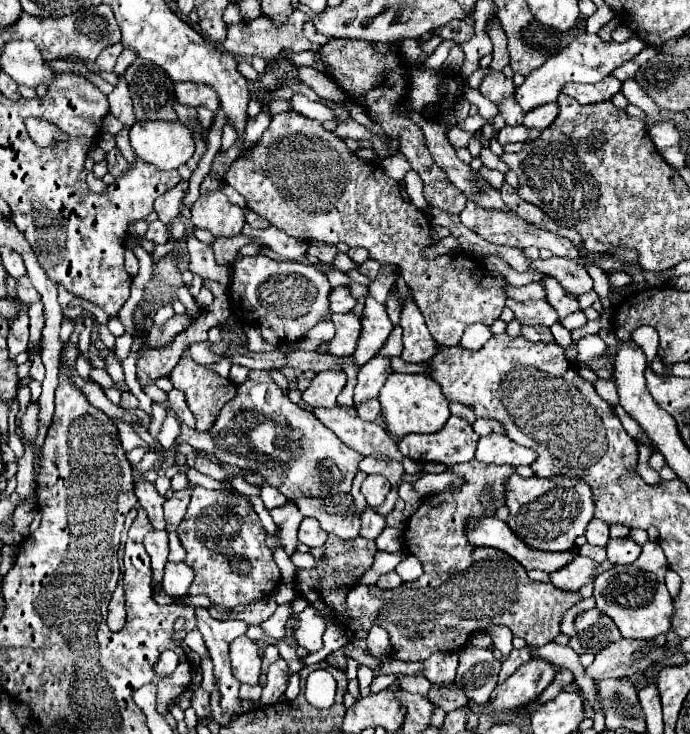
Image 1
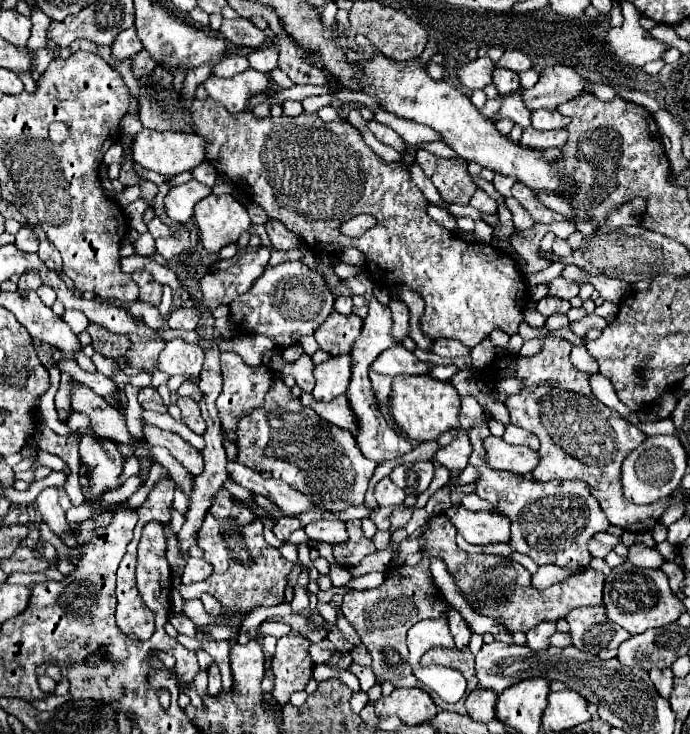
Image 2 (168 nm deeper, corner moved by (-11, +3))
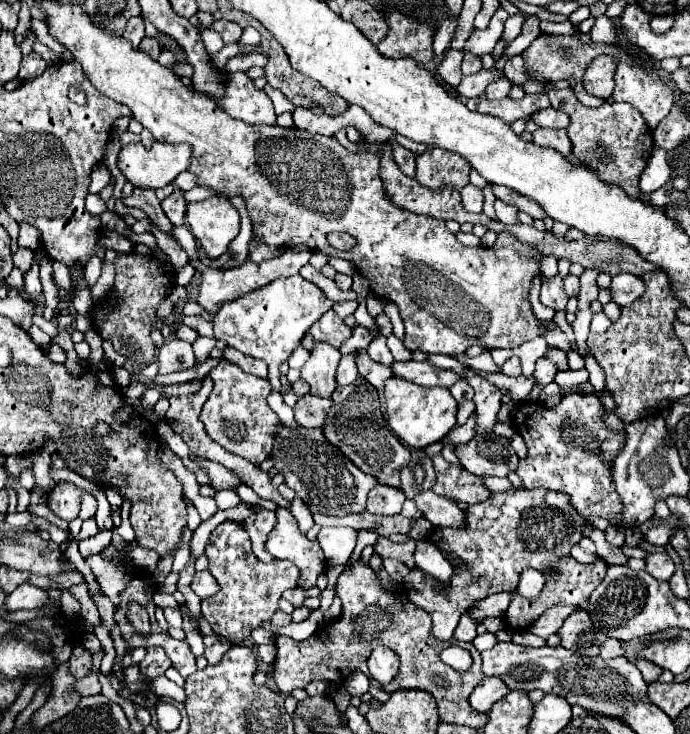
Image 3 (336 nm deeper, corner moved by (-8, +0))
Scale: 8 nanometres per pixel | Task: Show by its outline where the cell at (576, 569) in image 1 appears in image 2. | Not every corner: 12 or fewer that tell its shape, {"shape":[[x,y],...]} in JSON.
{"shape":[[547,564],[531,576],[533,586],[549,588],[561,582],[567,574],[579,570],[559,570]]}

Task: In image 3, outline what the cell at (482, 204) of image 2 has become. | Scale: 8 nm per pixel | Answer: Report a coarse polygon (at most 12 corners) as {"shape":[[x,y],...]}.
{"shape":[[466,185],[462,205],[470,213],[480,213],[484,205],[482,189]]}

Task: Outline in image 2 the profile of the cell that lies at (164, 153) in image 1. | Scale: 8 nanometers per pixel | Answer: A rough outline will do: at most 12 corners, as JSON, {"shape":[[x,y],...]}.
{"shape":[[141,130],[133,160],[165,178],[205,160],[205,140]]}

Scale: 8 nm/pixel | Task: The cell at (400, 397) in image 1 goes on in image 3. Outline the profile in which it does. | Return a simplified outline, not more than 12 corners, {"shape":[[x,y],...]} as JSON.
{"shape":[[386,381],[388,429],[426,449],[456,425],[448,387]]}

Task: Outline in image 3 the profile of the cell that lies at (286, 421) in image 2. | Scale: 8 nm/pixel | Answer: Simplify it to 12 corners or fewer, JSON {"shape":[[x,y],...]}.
{"shape":[[276,427],[272,461],[312,513],[366,509],[378,483],[322,429]]}

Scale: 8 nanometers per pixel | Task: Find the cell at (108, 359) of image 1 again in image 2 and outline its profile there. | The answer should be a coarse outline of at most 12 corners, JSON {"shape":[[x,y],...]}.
{"shape":[[153,388],[139,392],[139,404],[145,410],[167,412],[159,392]]}

